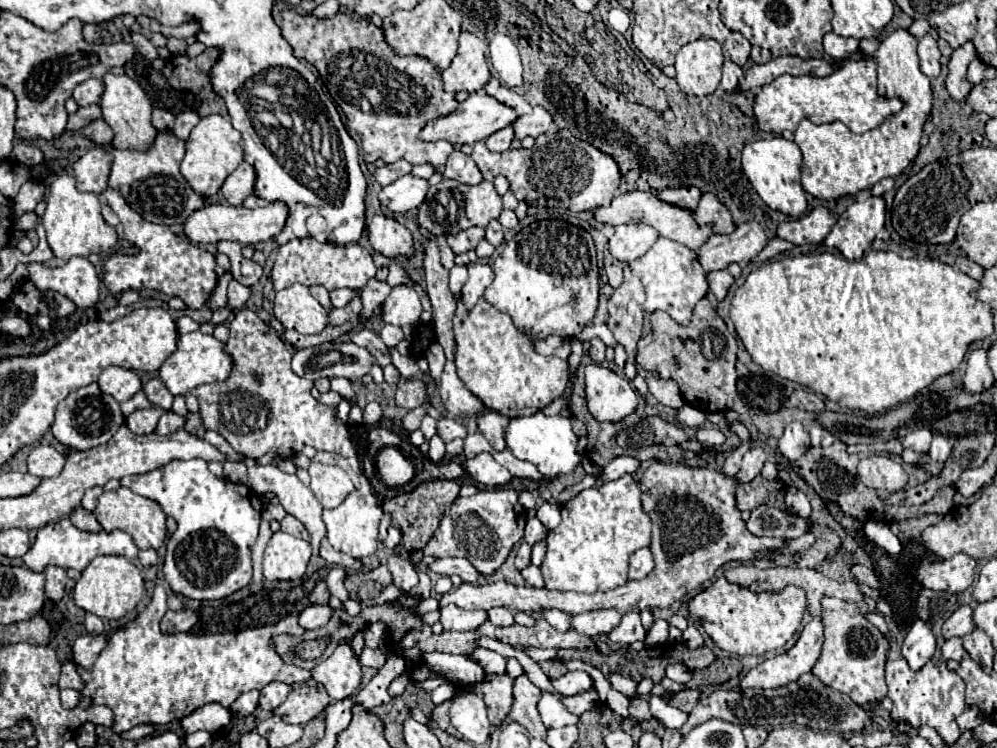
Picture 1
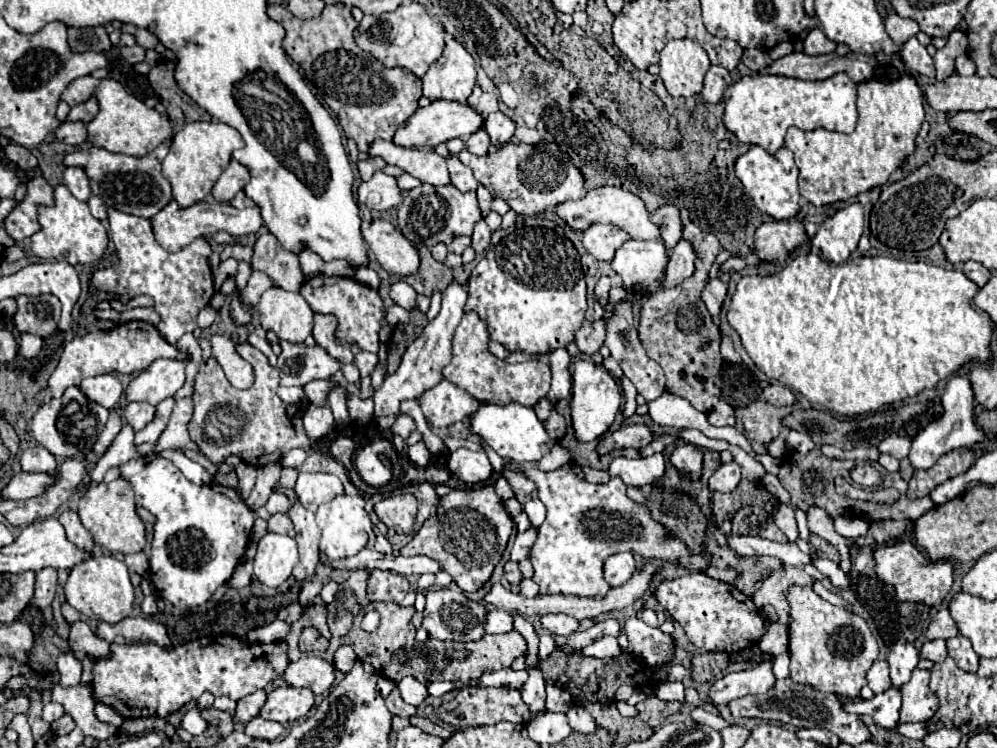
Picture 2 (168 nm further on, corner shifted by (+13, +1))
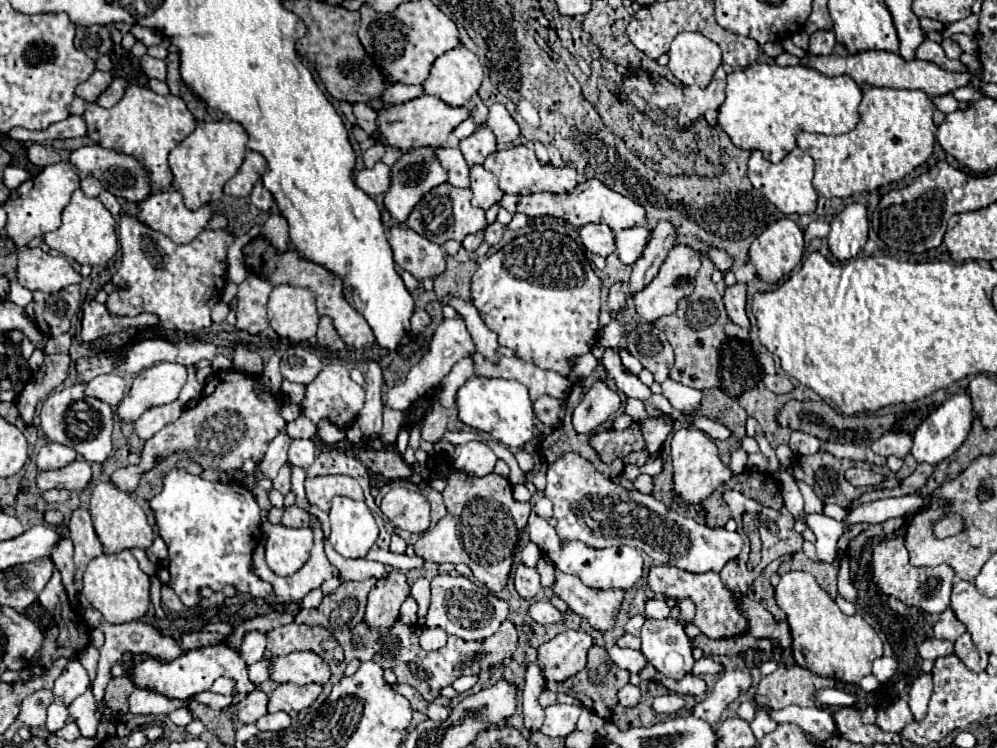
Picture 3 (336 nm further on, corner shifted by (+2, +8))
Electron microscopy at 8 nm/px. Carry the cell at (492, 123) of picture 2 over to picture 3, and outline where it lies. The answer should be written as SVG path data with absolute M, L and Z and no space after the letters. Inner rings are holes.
M499 103L491 105L485 125L495 133L497 143L501 143L501 145L509 145L511 141L515 141L519 137L519 125L513 121L513 117L505 109L505 105L499 105Z

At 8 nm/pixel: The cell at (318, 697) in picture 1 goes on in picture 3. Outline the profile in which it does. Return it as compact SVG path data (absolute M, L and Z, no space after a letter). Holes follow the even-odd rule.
M281 683L277 689L269 695L269 713L277 711L303 711L315 703L315 699L321 693L321 685L295 685L295 683Z

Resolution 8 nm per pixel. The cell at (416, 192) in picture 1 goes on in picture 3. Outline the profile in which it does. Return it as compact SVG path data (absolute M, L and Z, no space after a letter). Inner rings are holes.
M377 163L373 169L363 169L355 177L355 183L369 197L385 195L389 191L389 187L391 187L391 169L385 163Z

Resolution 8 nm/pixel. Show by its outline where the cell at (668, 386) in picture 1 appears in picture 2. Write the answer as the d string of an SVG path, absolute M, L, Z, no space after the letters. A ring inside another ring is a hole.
M614 286L610 290L610 302L604 308L606 310L604 318L608 322L608 328L606 328L608 334L606 334L606 342L604 344L610 348L612 358L618 360L620 368L624 370L624 376L630 378L630 382L636 386L638 394L644 396L650 402L650 400L656 400L666 390L666 386L664 386L664 370L662 370L662 366L656 360L648 358L648 354L646 354L646 350L644 350L644 346L642 346L642 342L638 338L638 330L634 330L632 304L624 300L626 296L628 296L628 292L622 286Z

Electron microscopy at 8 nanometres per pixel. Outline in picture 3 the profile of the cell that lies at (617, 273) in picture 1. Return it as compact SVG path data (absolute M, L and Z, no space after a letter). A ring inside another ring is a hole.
M615 281L609 289L609 309L619 313L625 309L625 301L627 301L627 295L621 291L621 281Z

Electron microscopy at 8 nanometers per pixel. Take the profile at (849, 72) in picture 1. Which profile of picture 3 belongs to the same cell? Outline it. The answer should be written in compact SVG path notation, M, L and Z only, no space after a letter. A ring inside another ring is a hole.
M753 63L747 69L737 69L729 73L725 93L727 99L719 109L719 127L731 137L737 147L759 149L767 155L771 163L779 163L795 147L795 135L801 129L823 135L841 135L855 129L855 125L861 121L859 103L863 99L863 93L849 75L827 77L803 65L777 67L775 63Z

